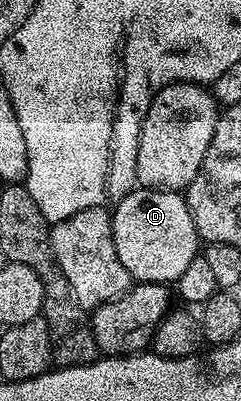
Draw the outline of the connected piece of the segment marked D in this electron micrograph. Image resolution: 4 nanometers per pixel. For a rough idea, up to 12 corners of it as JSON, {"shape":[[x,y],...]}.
{"shape":[[136,187],[111,212],[135,282],[177,282],[201,241],[179,192]]}

